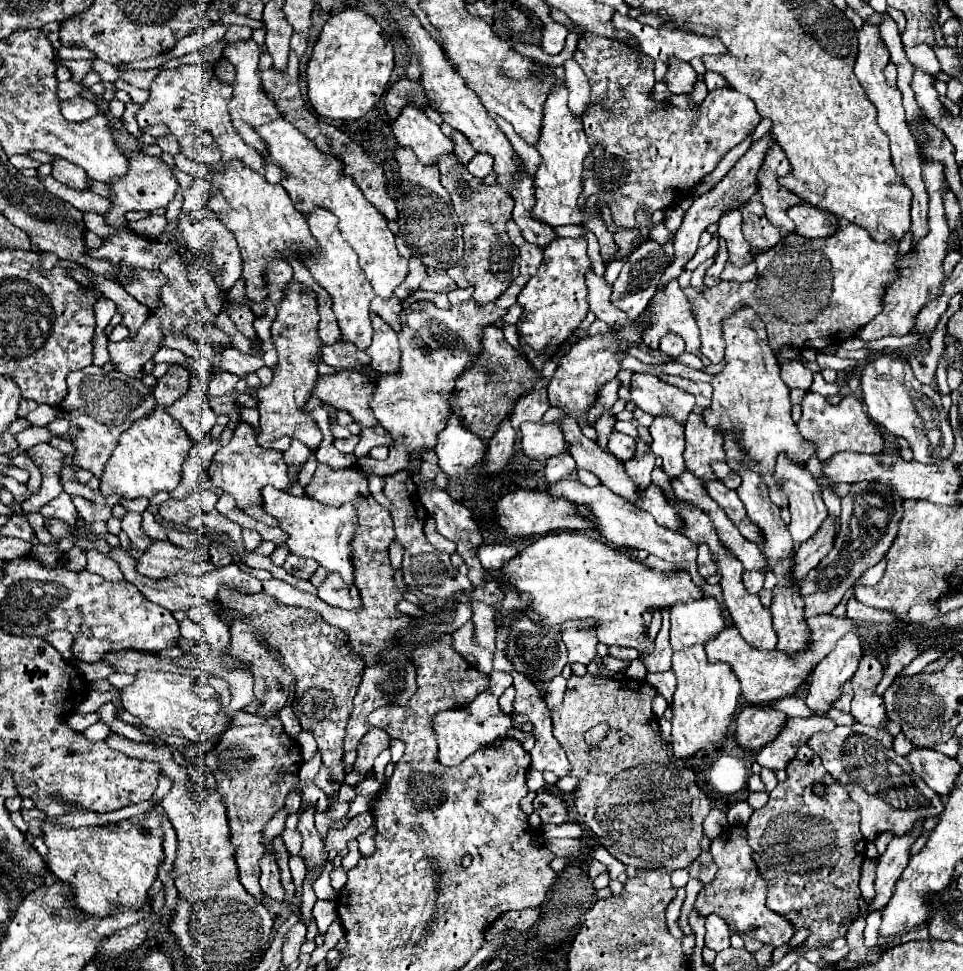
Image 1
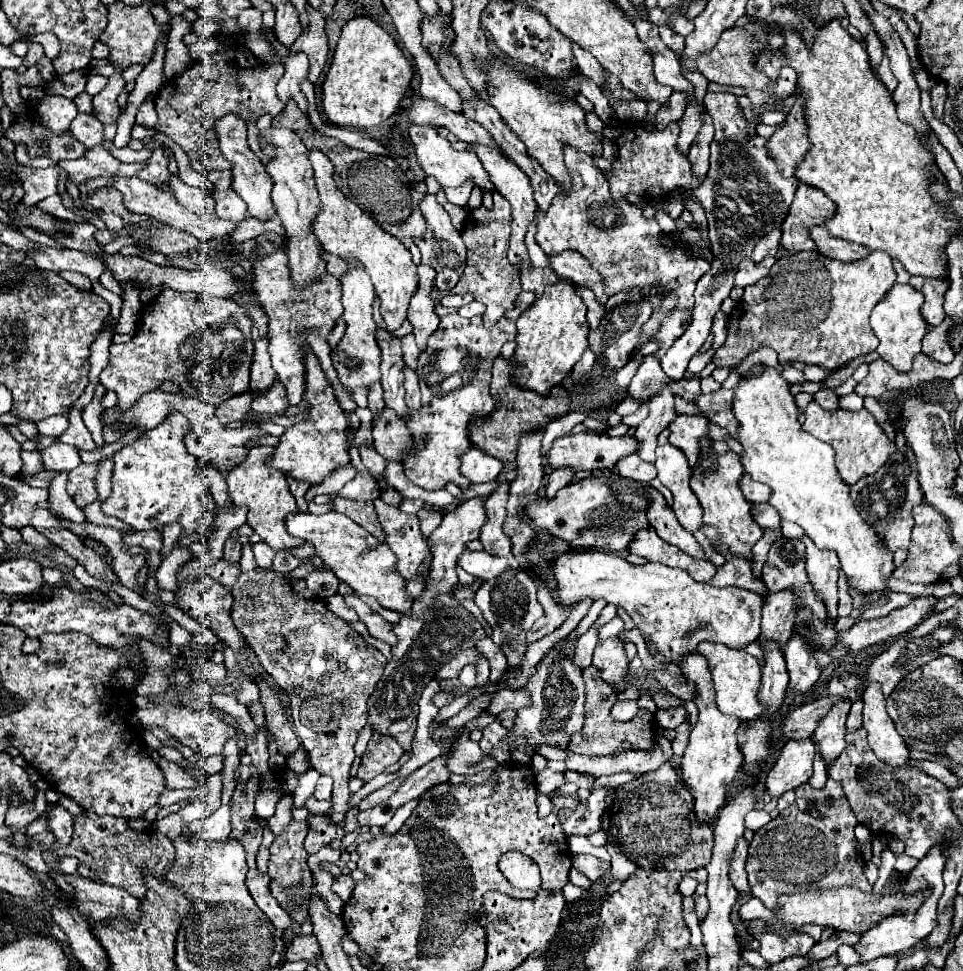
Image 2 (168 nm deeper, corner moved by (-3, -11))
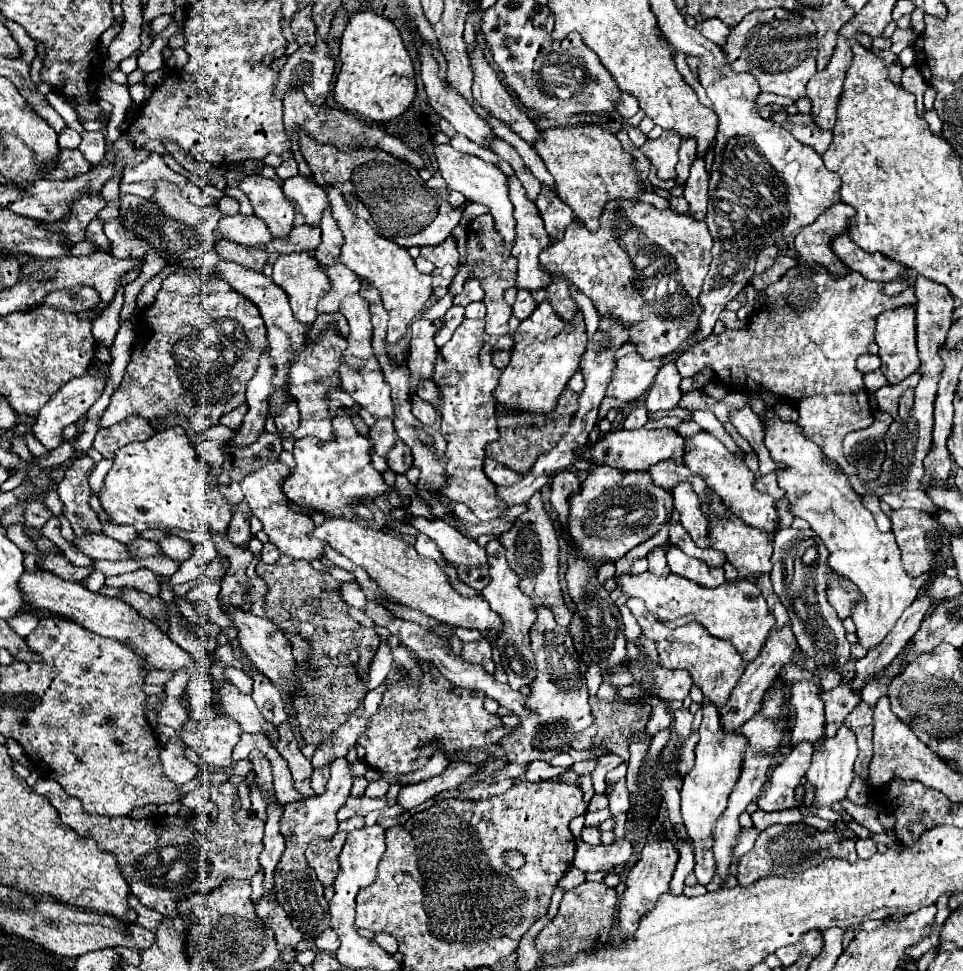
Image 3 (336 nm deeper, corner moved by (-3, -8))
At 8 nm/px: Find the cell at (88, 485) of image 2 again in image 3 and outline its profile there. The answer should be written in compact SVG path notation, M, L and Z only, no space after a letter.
M89 458L77 460L67 472L65 480L59 484L57 494L63 502L63 514L71 522L71 528L77 536L91 532L101 532L103 526L97 518L97 512L89 508Z

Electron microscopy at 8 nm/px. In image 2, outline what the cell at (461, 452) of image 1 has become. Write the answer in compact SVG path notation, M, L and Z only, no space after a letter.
M471 447L459 455L461 461L461 473L467 481L473 484L489 483L495 481L499 471L503 469L503 463L495 457L485 455L483 451Z

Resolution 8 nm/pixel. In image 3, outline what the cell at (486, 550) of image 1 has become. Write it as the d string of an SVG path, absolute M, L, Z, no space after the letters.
M407 516L405 518L411 526L427 534L437 546L439 552L455 564L465 564L465 566L479 566L487 562L487 554L481 546L477 546L475 540L465 538L455 530L449 522L445 520L427 520L423 516Z

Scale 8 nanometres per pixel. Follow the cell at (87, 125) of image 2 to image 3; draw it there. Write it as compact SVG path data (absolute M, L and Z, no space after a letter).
M85 132L83 140L79 144L79 150L81 150L81 154L85 156L85 160L91 166L97 166L103 160L103 156L105 156L103 134L101 132Z

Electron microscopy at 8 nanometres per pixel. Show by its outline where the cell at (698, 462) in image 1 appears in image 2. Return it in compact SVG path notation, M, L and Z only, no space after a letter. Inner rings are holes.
M707 437L701 439L699 445L701 445L701 455L699 455L699 465L695 465L695 477L691 479L691 489L703 507L703 521L719 529L719 545L715 549L719 549L719 553L723 553L727 559L729 557L751 559L751 547L763 535L763 529L753 521L751 511L749 511L751 505L745 501L737 485L743 475L743 465L739 461L739 455L733 451L719 455L713 449L713 441ZM711 457L715 459L715 467L711 471L703 471L701 461L711 459Z

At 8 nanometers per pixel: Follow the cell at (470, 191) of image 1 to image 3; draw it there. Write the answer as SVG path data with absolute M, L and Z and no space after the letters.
M469 230L469 238L467 238L467 266L459 268L457 276L453 278L451 286L449 286L449 292L453 296L458 295L462 291L469 272L475 274L475 278L481 282L481 286L485 290L485 300L483 300L485 306L487 306L485 332L489 336L505 336L505 334L509 334L507 320L511 316L511 308L503 300L503 292L509 286L515 286L515 278L517 278L517 262L515 262L515 256L511 254L511 244L503 244L503 240L497 234L497 230L481 232L481 234L475 234L473 230Z

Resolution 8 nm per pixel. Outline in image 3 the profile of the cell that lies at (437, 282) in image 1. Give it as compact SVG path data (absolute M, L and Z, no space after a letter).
M473 280L473 282L467 282L465 288L463 288L463 292L453 298L453 304L467 306L467 304L471 304L475 300L483 300L483 296L485 296L485 292L483 292L481 284L477 280Z

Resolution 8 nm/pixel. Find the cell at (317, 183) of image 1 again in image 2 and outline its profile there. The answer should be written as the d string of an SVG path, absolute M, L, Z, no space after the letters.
M317 149L309 151L307 157L313 165L317 191L319 191L319 199L321 199L321 211L315 217L315 221L311 223L315 237L325 247L325 251L339 255L339 257L355 255L363 263L365 271L371 275L377 297L381 301L381 313L387 323L387 331L391 333L391 331L399 329L403 325L403 321L407 319L409 299L415 293L417 281L419 281L417 267L411 261L411 253L405 249L405 245L397 237L391 237L387 231L379 229L379 225L375 225L375 221L371 221L371 215L361 211L355 203L351 203L337 189L337 185L333 181L333 165L321 151L317 151Z

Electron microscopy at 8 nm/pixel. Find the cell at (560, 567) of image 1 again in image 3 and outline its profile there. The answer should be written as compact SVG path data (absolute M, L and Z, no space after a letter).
M643 572L639 576L623 574L621 578L617 578L617 584L621 586L623 594L641 598L649 612L653 612L655 618L659 618L665 626L675 628L689 622L699 622L715 638L729 640L737 648L745 664L757 658L759 650L763 648L771 630L775 628L775 616L769 612L761 590L749 580L725 582L717 588L699 588L695 582L675 574L669 574L665 578Z

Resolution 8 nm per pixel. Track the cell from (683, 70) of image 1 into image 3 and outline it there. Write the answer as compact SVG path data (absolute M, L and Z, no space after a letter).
M697 158L691 166L691 176L685 184L685 200L689 202L689 214L695 216L695 220L705 220L707 212L707 184L709 176L705 172L705 160Z

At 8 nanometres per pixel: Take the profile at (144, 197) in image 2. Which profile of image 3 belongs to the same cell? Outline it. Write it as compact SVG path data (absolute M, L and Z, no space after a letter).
M225 216L219 220L219 230L223 238L231 238L249 248L263 248L273 240L267 224L255 216Z

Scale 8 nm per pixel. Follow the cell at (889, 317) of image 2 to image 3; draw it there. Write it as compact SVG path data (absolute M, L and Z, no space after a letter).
M905 306L897 310L887 310L877 318L877 332L875 342L879 346L881 358L881 372L889 380L889 384L899 384L901 380L915 374L921 366L917 356L917 342L915 342L915 308Z

